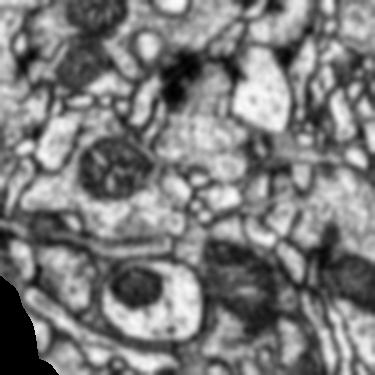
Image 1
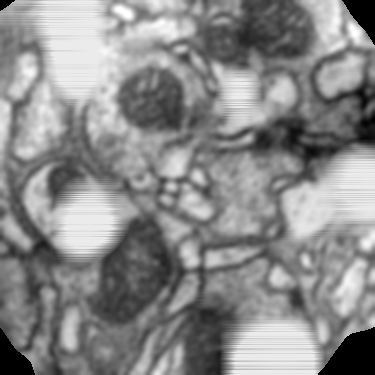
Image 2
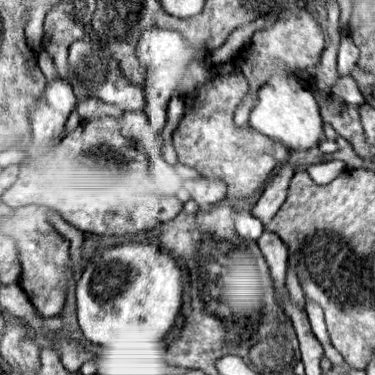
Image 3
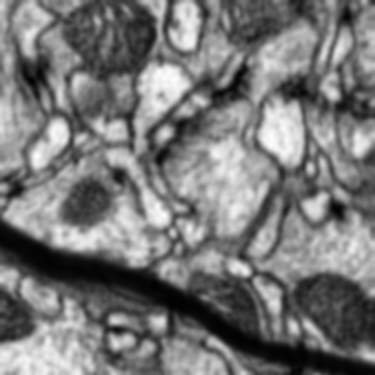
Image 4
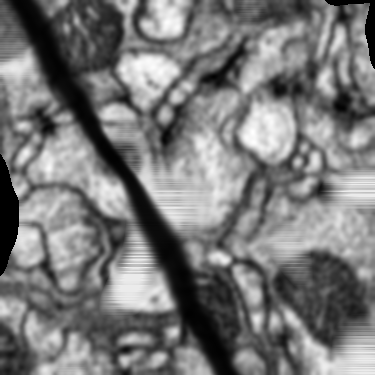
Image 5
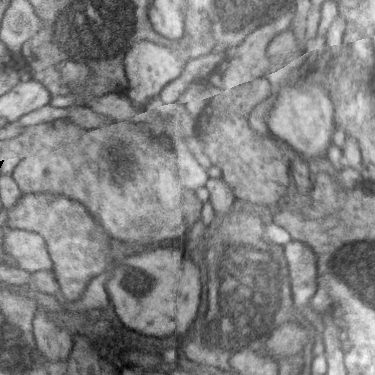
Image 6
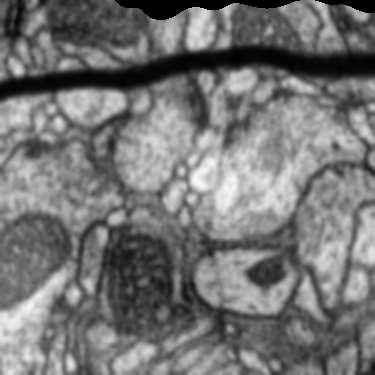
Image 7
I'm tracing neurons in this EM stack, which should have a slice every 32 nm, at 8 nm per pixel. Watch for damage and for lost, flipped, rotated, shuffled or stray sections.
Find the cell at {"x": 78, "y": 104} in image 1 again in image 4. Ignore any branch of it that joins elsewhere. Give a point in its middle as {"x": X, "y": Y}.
{"x": 79, "y": 140}

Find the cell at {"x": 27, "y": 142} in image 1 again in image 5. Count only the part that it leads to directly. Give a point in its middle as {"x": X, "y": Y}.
{"x": 26, "y": 126}

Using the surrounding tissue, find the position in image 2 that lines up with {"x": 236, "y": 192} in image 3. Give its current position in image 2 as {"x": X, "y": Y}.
{"x": 212, "y": 228}

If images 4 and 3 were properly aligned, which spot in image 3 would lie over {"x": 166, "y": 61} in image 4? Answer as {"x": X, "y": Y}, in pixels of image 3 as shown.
{"x": 163, "y": 30}

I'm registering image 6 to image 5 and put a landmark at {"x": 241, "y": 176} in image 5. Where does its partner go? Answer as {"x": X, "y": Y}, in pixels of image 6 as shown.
{"x": 280, "y": 159}

